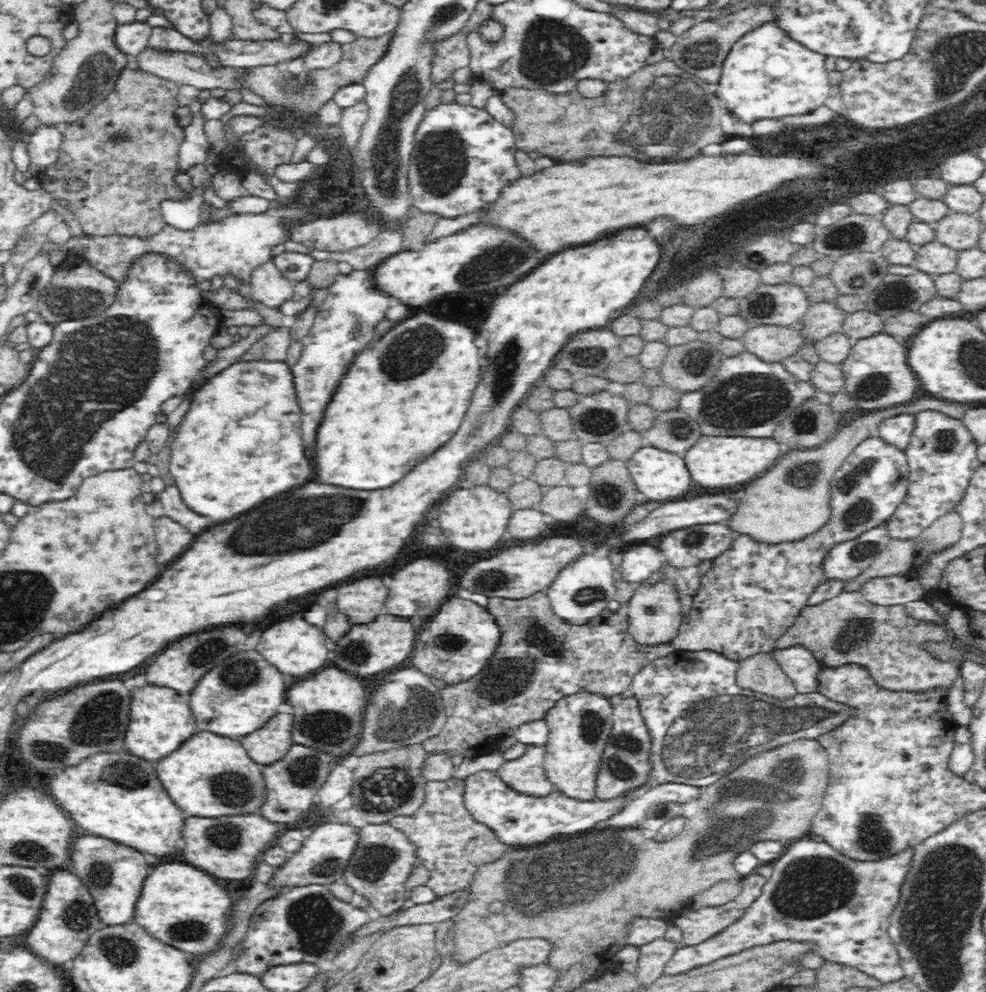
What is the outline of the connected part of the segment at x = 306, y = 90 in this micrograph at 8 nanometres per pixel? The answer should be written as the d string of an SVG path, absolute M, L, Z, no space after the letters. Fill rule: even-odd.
M388 34L376 39L359 37L358 42L344 44L341 46L343 55L339 63L327 69L305 72L302 84L293 84L290 74L280 72L276 65L247 69L222 65L220 69L212 69L202 54L181 51L164 51L147 47L137 56L137 61L142 70L179 85L188 85L199 90L250 88L252 92L262 97L270 108L299 115L316 115L317 111L333 98L333 94L339 88L352 83L362 83L368 68L374 66L379 57L386 52L391 36L392 34Z

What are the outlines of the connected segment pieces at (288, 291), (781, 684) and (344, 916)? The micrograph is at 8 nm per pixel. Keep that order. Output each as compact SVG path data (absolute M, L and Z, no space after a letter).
M270 260L268 264L262 264L254 270L250 282L252 290L250 296L252 300L262 302L266 306L280 306L294 294L290 281L276 269L276 266L273 266Z
M760 652L739 661L735 677L740 688L761 692L780 701L798 693L772 652Z
M326 885L291 887L288 892L258 905L247 919L249 930L243 939L244 952L238 958L238 972L261 976L270 968L284 965L334 961L374 918L372 910L354 908L339 900Z

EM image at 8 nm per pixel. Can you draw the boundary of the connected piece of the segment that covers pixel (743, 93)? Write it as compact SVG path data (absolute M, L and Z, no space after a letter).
M778 20L766 21L744 34L735 44L732 44L730 53L726 55L721 66L719 82L709 83L710 92L714 92L722 104L722 109L734 114L738 120L752 124L756 120L764 118L784 118L784 116L802 116L818 106L824 104L824 100L830 96L832 84L828 79L826 70L827 56L808 50L806 46L798 44L786 33L784 25Z

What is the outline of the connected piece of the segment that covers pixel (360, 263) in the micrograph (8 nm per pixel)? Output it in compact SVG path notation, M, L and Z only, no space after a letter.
M390 229L375 236L368 244L336 254L336 262L348 262L354 270L374 270L384 260L402 251L402 229Z

